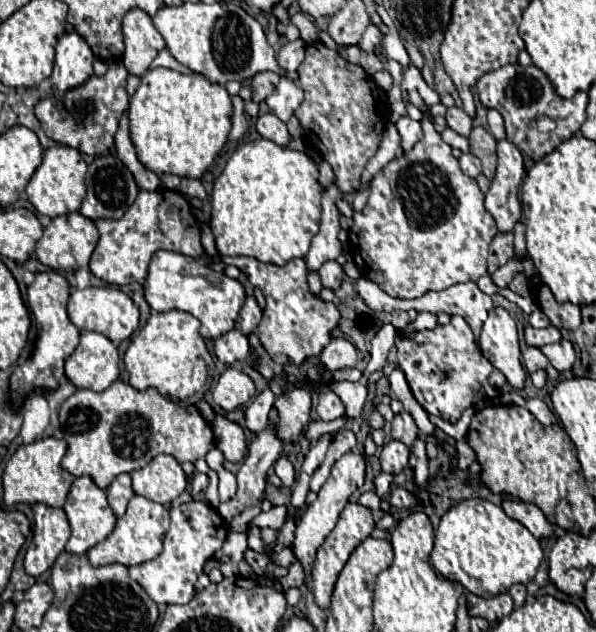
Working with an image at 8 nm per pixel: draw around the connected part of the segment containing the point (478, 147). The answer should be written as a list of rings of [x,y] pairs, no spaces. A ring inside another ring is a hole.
[[[473,127],[467,139],[469,139],[471,153],[475,157],[479,157],[483,163],[483,175],[487,175],[491,179],[497,169],[497,155],[495,155],[497,141],[495,141],[495,137],[483,127]]]

